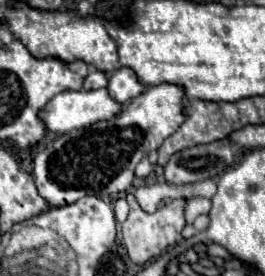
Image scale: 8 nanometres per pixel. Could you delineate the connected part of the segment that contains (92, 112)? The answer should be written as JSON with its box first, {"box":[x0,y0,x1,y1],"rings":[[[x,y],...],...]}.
{"box":[40,88,124,134],"rings":[[[106,88],[78,90],[54,96],[40,112],[40,118],[46,122],[48,130],[64,134],[100,120],[116,118],[122,108],[124,104],[116,102]]]}

